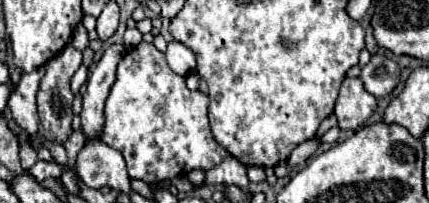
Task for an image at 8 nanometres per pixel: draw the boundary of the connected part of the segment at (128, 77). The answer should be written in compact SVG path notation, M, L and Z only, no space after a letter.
M141 41L137 47L127 51L117 65L117 79L105 103L105 129L101 141L123 153L131 179L141 179L145 183L169 181L173 177L187 175L193 169L209 171L227 157L227 151L223 151L211 135L207 107L209 97L201 91L189 91L185 77L175 75L169 69L165 53L161 53L153 43Z

